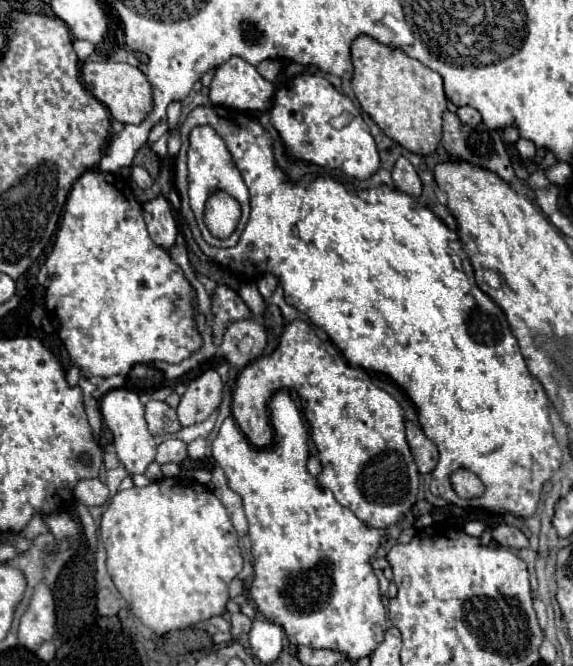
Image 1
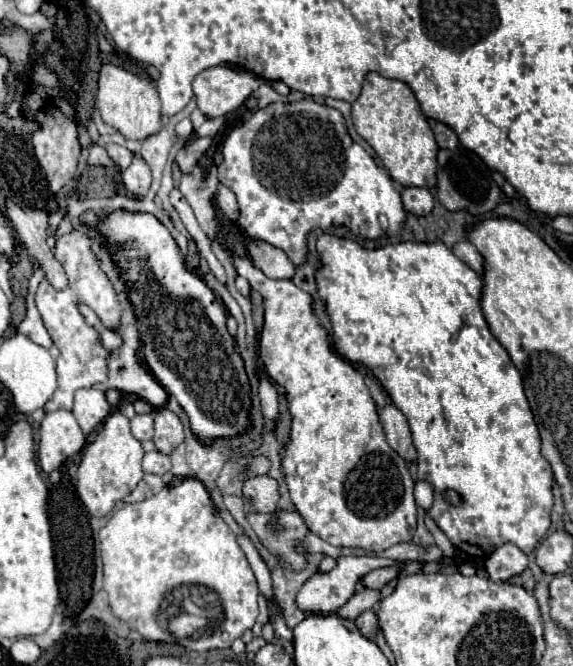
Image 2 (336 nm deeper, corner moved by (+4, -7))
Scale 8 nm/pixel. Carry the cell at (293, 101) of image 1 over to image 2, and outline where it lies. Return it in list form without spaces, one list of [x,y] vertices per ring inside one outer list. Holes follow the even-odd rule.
[[[275,102],[275,104],[269,104],[267,108],[261,108],[261,110],[255,110],[243,124],[235,126],[233,130],[227,132],[227,136],[223,138],[223,162],[219,164],[219,180],[231,188],[237,196],[237,204],[239,204],[239,218],[237,218],[237,224],[241,228],[243,234],[247,234],[249,238],[253,240],[263,240],[275,248],[281,248],[287,258],[295,264],[295,266],[303,266],[305,264],[305,250],[307,250],[307,234],[311,234],[313,230],[321,228],[321,230],[329,230],[329,228],[335,228],[335,226],[343,226],[347,224],[347,228],[351,232],[357,232],[357,234],[363,234],[363,238],[367,240],[377,240],[377,238],[387,234],[388,236],[399,236],[403,232],[403,226],[405,226],[405,220],[407,220],[407,212],[403,210],[403,202],[401,202],[401,194],[395,190],[395,184],[393,180],[389,178],[387,170],[385,168],[379,168],[377,162],[373,160],[373,156],[369,156],[359,144],[353,144],[353,140],[349,138],[347,134],[347,128],[345,128],[345,118],[339,110],[335,108],[329,108],[325,104],[315,104],[315,102],[309,102],[309,106],[301,104],[301,106],[295,106],[293,104],[281,104],[281,102]]]

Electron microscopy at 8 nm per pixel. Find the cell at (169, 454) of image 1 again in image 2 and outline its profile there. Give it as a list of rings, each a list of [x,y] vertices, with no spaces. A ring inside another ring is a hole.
[[[157,450],[143,456],[143,472],[151,472],[151,474],[157,474],[157,476],[163,476],[169,470],[171,470],[169,456],[159,454]]]

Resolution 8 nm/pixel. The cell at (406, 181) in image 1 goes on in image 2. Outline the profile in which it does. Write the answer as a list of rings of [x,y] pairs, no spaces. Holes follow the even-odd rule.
[[[403,188],[403,206],[415,216],[427,216],[433,210],[433,196],[427,188]]]

